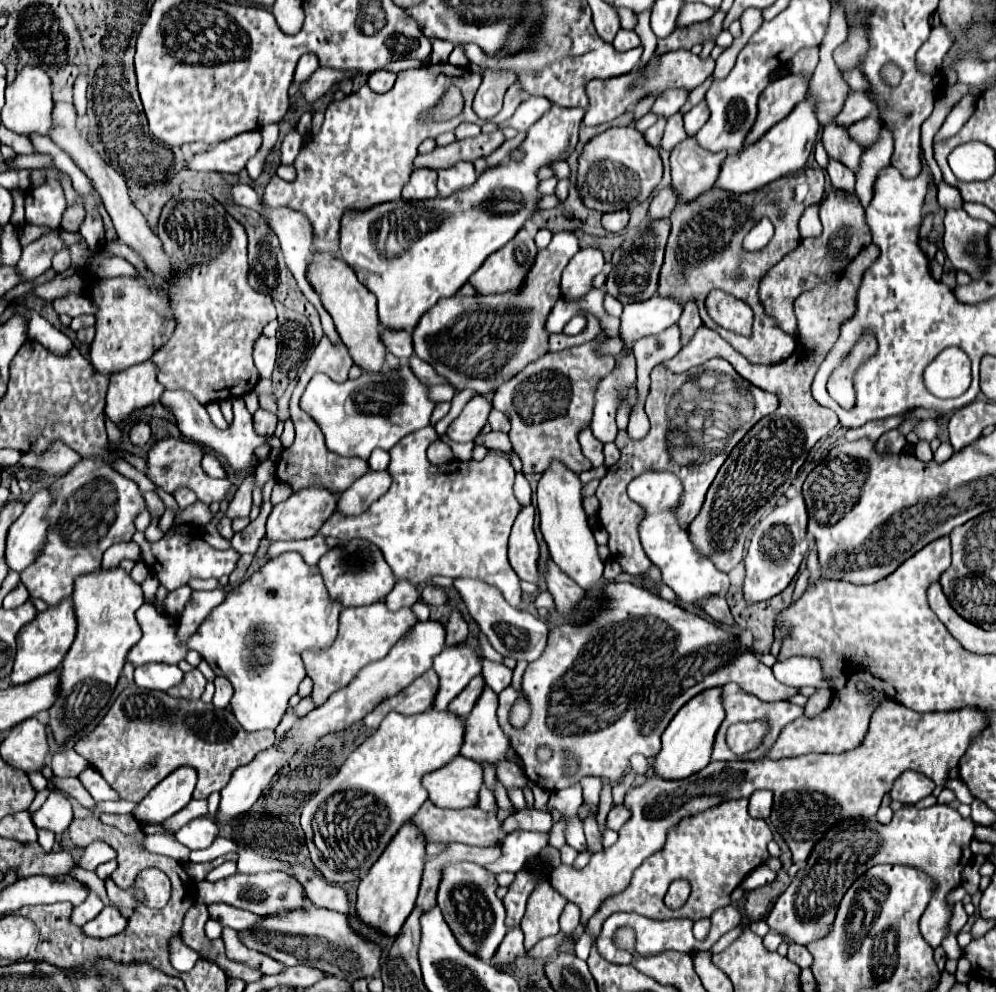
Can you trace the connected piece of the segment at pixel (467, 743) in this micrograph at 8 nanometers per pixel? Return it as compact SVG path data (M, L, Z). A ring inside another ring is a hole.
M484 684L478 704L474 704L470 716L466 718L466 738L460 752L476 762L484 760L494 768L500 760L504 760L504 752L510 748L510 742L498 724L496 708L498 694Z

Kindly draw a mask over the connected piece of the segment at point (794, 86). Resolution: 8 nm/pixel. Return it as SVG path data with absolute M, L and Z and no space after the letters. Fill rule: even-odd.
M788 74L780 80L770 82L758 98L758 120L754 122L754 128L750 128L750 136L746 136L746 146L760 140L768 128L786 118L794 104L804 100L806 92L808 86L800 74Z

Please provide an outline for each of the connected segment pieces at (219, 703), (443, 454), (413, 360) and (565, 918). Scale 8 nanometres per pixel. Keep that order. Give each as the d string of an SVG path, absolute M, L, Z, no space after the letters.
M216 676L214 686L216 686L216 692L214 692L212 704L216 708L226 708L230 704L230 698L232 698L232 684L224 676Z
M436 440L436 442L428 448L428 460L430 460L432 464L446 464L446 462L450 462L452 458L454 458L454 454L452 454L450 446L448 446L446 442L442 442L442 440Z
M412 354L412 356L408 358L408 364L410 364L412 372L418 376L418 380L422 380L422 384L436 386L436 384L444 384L444 382L446 382L442 376L438 376L438 374L432 370L432 366L430 366L428 362L420 360L416 354Z
M568 902L562 916L560 916L560 930L564 934L572 934L578 924L580 924L580 908L576 904Z

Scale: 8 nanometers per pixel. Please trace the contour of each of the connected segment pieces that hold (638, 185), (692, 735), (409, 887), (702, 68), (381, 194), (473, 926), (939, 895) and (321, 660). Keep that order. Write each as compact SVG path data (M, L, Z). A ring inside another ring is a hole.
M634 126L608 128L588 140L578 158L576 188L582 204L598 212L616 212L642 204L662 178L662 162L658 150L644 142Z
M710 688L694 696L678 710L678 714L672 718L672 722L662 734L662 750L658 752L658 758L652 760L652 770L656 776L664 780L684 780L686 776L692 776L692 772L700 772L710 764L714 736L720 722L724 720L720 694L720 688Z
M406 822L400 828L400 832L392 838L384 854L370 868L370 872L360 880L358 900L356 900L356 916L360 922L364 922L370 928L376 928L378 932L390 938L396 938L404 920L410 916L410 912L416 906L416 896L424 866L424 846L426 842L422 842L420 830L414 824Z
M676 50L676 52L662 54L662 56L652 56L644 68L634 68L634 72L628 72L626 76L618 76L610 80L590 80L590 84L586 84L586 94L588 94L590 104L586 108L582 122L586 126L598 126L604 122L612 122L614 118L628 112L638 100L650 94L660 94L670 88L684 88L690 92L696 86L700 86L710 74L713 74L714 68L715 60L712 60L710 56L702 60L688 50Z
M426 64L416 70L398 72L398 80L390 92L378 94L372 92L368 86L362 86L358 92L346 96L344 100L334 100L326 110L322 130L316 136L310 136L310 140L302 146L294 162L294 168L298 170L296 180L284 182L274 176L264 190L264 202L272 208L288 206L292 210L304 212L310 218L314 226L312 252L338 252L338 230L340 230L342 212L348 208L364 210L374 204L400 200L400 190L410 180L412 174L412 160L418 154L418 146L426 138L436 138L444 132L452 132L462 122L476 122L480 126L484 124L484 120L480 120L472 110L472 100L480 84L482 84L482 74L472 72L470 68L458 68L452 64ZM450 84L456 84L464 96L464 110L460 112L460 116L446 122L420 122L418 114L430 110Z
M462 862L462 864L452 864L444 870L440 890L438 890L438 906L442 908L444 920L454 932L458 944L466 948L466 952L478 956L480 960L490 960L500 942L506 936L506 910L502 900L496 896L496 876L484 870L478 864L472 862Z
M936 804L924 810L902 808L894 812L890 824L878 824L876 820L844 820L842 826L830 832L830 838L820 840L808 858L806 868L802 868L788 890L776 900L768 914L770 930L790 938L794 944L808 946L814 940L828 936L838 904L846 890L862 876L868 868L876 864L904 864L916 866L936 880L936 890L920 918L920 932L924 940L936 948L946 936L946 926L952 916L952 906L946 904L946 894L960 886L962 870L972 858L970 842L974 838L972 818L962 818L958 810ZM860 824L858 830L848 830Z
M374 602L362 608L344 608L340 612L340 628L334 644L322 652L312 652L312 650L302 652L306 672L314 680L314 690L310 694L314 706L322 706L332 692L348 686L366 664L374 660L382 660L390 652L390 648L414 624L416 624L416 616L412 614L410 608L402 608L400 612L390 612L384 602Z

